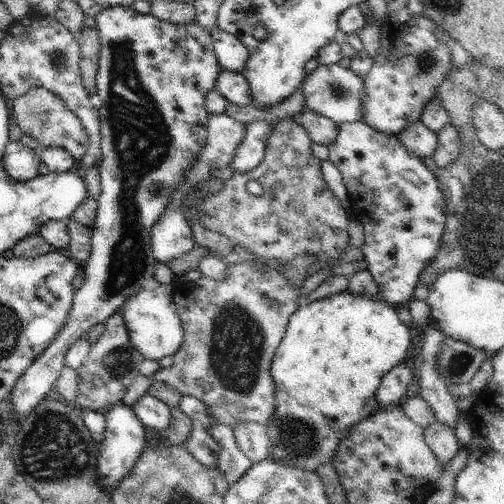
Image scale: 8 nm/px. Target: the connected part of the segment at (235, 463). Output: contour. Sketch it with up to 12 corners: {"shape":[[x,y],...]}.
{"shape":[[229,426],[211,433],[221,446],[217,469],[231,486],[254,463],[238,448]]}

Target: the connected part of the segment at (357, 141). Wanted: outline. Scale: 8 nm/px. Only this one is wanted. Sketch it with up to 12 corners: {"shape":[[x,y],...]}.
{"shape":[[337,126],[363,260],[395,310],[437,255],[446,201],[396,135]]}

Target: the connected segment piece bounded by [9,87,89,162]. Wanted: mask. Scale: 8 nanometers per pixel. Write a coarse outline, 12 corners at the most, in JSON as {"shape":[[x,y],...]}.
{"shape":[[52,91],[9,102],[12,120],[40,146],[78,162],[87,130]]}

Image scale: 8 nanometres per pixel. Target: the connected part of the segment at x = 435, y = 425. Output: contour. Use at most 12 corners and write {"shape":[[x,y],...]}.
{"shape":[[435,420],[424,429],[426,444],[446,467],[459,453],[455,432]]}

